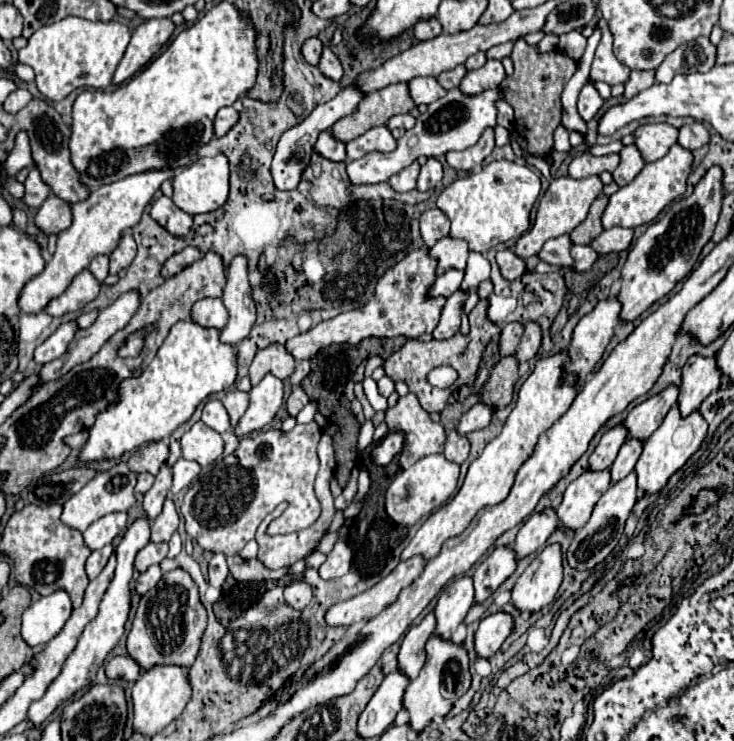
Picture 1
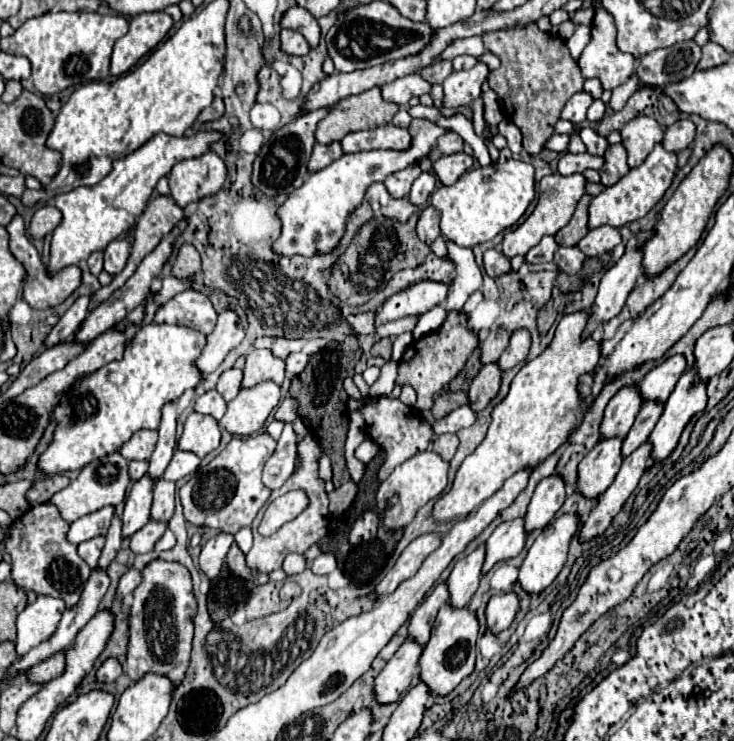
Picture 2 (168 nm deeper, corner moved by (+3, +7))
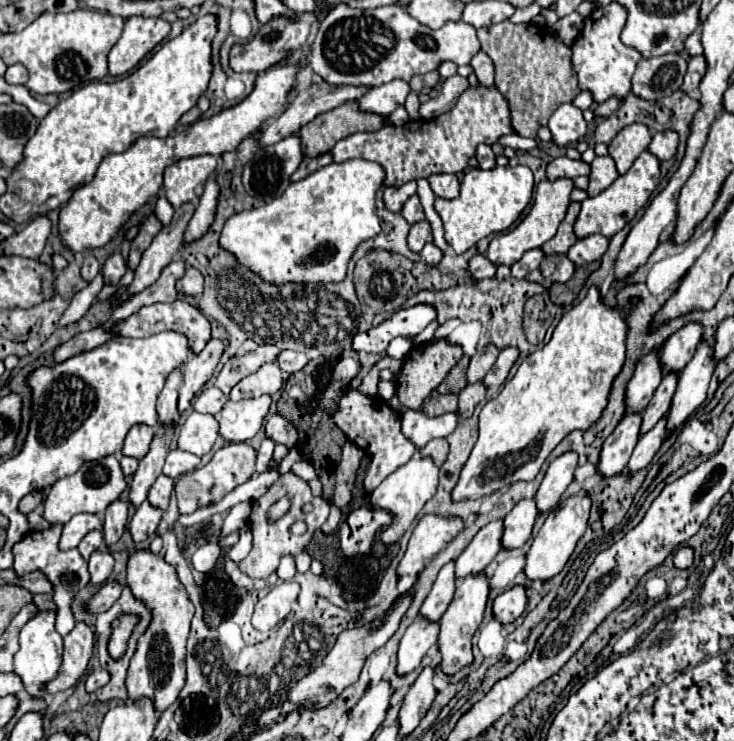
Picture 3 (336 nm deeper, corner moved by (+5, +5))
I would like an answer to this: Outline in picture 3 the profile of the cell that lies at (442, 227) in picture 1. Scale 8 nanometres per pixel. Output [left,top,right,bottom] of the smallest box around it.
[408,221,432,253]

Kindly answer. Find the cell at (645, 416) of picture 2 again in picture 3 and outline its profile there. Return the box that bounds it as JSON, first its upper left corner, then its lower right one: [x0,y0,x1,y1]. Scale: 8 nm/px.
[640,371,678,435]

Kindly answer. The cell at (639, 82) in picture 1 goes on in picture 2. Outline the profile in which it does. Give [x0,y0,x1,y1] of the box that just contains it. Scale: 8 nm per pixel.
[610,73,642,111]

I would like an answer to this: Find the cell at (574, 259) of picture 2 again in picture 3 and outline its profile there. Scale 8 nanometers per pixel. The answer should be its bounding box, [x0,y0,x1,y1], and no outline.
[540,255,574,283]

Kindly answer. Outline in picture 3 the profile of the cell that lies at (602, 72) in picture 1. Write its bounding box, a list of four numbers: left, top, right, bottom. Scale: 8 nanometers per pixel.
[570,3,642,103]

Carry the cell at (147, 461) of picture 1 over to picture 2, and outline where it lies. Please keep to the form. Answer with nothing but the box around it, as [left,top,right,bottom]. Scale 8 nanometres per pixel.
[120,429,158,461]

